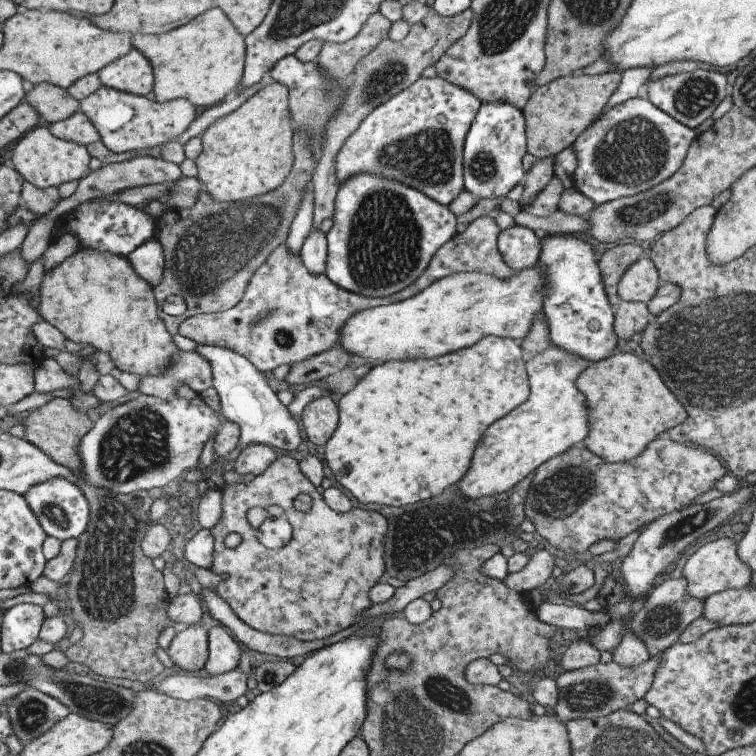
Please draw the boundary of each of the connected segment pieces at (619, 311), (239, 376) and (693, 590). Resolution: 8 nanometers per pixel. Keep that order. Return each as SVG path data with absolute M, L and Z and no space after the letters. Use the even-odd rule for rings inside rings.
M620 301L614 310L613 330L619 338L631 338L633 334L643 330L650 321L647 306L639 301Z
M197 343L194 351L210 364L212 387L219 397L220 412L225 420L233 421L239 427L238 443L243 446L261 443L293 454L301 444L299 426L271 391L261 373L241 355L220 346Z
M723 537L709 543L707 542L700 548L697 548L685 560L681 574L686 581L686 593L688 596L704 600L709 595L719 591L747 587L750 582L751 571L739 560L734 541Z

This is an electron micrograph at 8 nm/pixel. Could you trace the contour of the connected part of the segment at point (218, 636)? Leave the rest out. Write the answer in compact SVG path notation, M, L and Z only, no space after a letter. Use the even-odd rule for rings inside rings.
M214 626L207 631L208 661L201 674L220 675L237 667L239 658L238 641L227 633L223 626Z

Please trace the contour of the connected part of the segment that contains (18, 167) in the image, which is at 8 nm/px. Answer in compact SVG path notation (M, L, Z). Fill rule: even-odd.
M43 123L21 135L19 140L15 142L11 154L13 168L25 181L40 189L47 187L56 188L58 184L72 180L77 181L89 171L87 163L90 156L87 154L87 149L84 145L70 140L55 138L49 132L47 125Z

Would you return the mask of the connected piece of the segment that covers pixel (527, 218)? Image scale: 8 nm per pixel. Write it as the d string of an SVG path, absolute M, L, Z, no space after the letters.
M558 208L548 217L536 217L517 210L512 218L514 225L528 228L536 234L537 238L541 238L543 233L548 233L549 235L553 233L580 234L588 230L588 222L585 217L568 215Z

